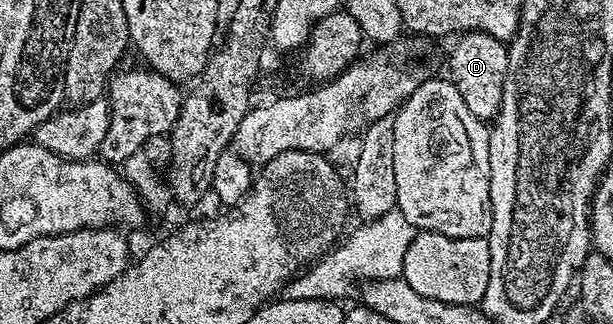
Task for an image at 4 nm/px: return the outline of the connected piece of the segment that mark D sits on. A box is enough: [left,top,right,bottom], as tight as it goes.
[448,31,509,122]

